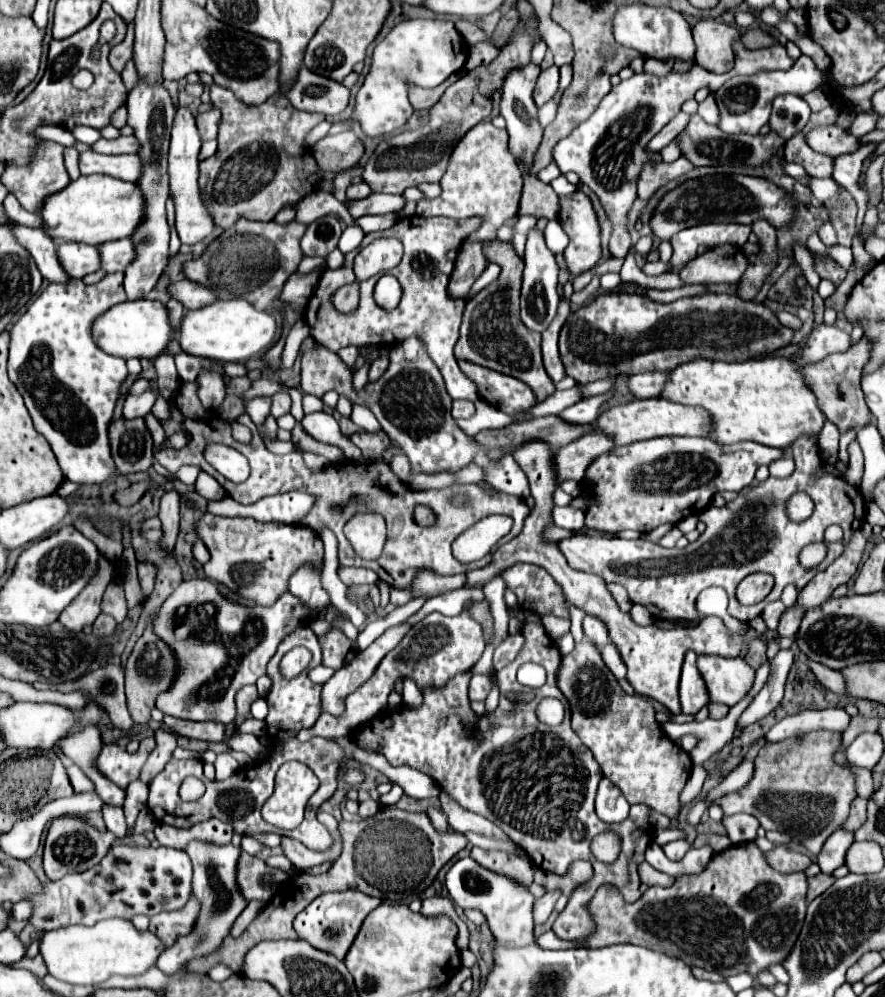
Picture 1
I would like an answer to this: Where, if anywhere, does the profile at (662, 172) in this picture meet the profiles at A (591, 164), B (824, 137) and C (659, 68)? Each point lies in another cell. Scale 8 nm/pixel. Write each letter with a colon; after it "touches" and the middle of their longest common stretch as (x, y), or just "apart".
A: touches (640, 171)
B: apart
C: apart

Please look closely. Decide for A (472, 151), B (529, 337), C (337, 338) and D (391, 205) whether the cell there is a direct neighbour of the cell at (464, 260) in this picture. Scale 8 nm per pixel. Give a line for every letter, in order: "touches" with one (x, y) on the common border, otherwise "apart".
A: touches (476, 240)
B: touches (484, 252)
C: touches (451, 274)
D: apart

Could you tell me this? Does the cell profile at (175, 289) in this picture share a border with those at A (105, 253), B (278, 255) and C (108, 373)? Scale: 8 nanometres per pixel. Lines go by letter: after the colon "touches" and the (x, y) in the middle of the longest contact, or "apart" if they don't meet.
A: apart
B: touches (203, 285)
C: apart

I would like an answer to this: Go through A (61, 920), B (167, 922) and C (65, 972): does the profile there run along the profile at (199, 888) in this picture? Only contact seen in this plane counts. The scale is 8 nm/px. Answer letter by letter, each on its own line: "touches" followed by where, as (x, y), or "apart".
A: touches (191, 869)
B: touches (194, 923)
C: touches (158, 956)

